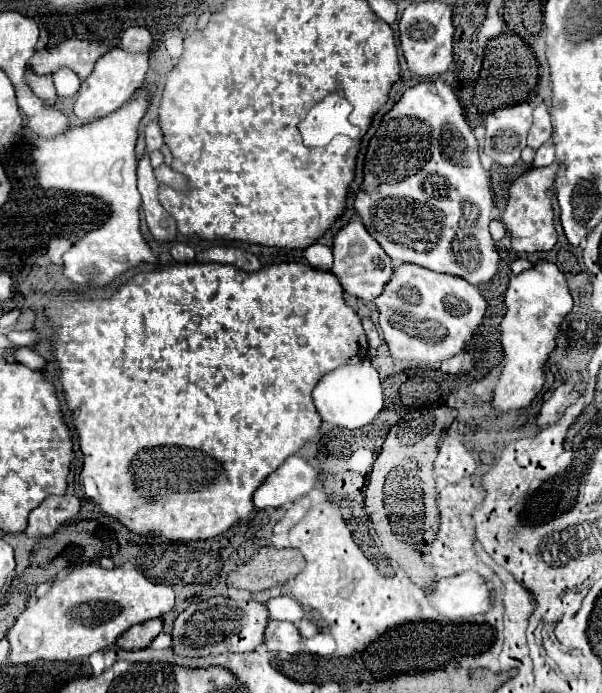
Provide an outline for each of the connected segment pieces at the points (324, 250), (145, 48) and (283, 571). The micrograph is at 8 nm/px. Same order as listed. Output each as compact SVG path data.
M313 243L303 249L303 255L309 261L309 265L331 269L331 249L329 247L325 247L321 243Z
M129 27L121 37L121 49L127 53L151 53L153 35L145 27Z
M261 547L245 565L229 573L227 585L257 593L287 583L303 567L305 559L295 547Z

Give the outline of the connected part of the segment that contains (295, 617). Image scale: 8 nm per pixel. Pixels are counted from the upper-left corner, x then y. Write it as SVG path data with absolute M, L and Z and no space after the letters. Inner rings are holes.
M287 595L269 599L265 605L267 605L267 611L269 611L269 617L271 617L271 619L297 623L297 621L301 621L301 619L305 617L303 607L301 607L293 597L287 597Z

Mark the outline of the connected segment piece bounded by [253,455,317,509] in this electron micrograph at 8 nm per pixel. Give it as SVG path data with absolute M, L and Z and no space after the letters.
M293 455L279 471L273 471L267 477L267 483L253 495L253 503L257 509L289 505L307 495L315 487L315 481L317 471L303 457Z

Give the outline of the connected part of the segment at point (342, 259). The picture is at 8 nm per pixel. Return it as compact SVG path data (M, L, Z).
M349 221L347 225L343 225L335 237L333 237L333 257L335 257L335 263L333 263L333 273L339 277L343 289L359 299L375 299L387 279L391 277L391 271L393 271L393 265L391 265L391 259L385 255L385 251L381 249L381 245L367 233L367 229L363 227L361 221Z

